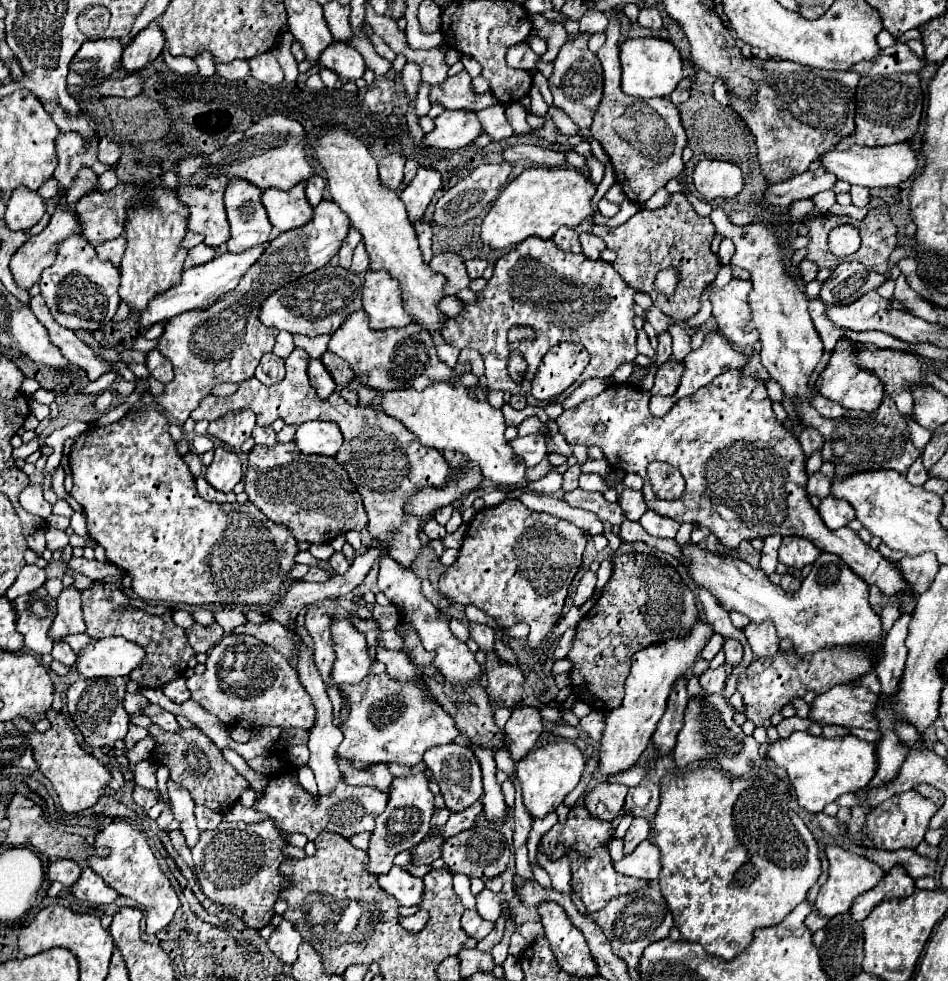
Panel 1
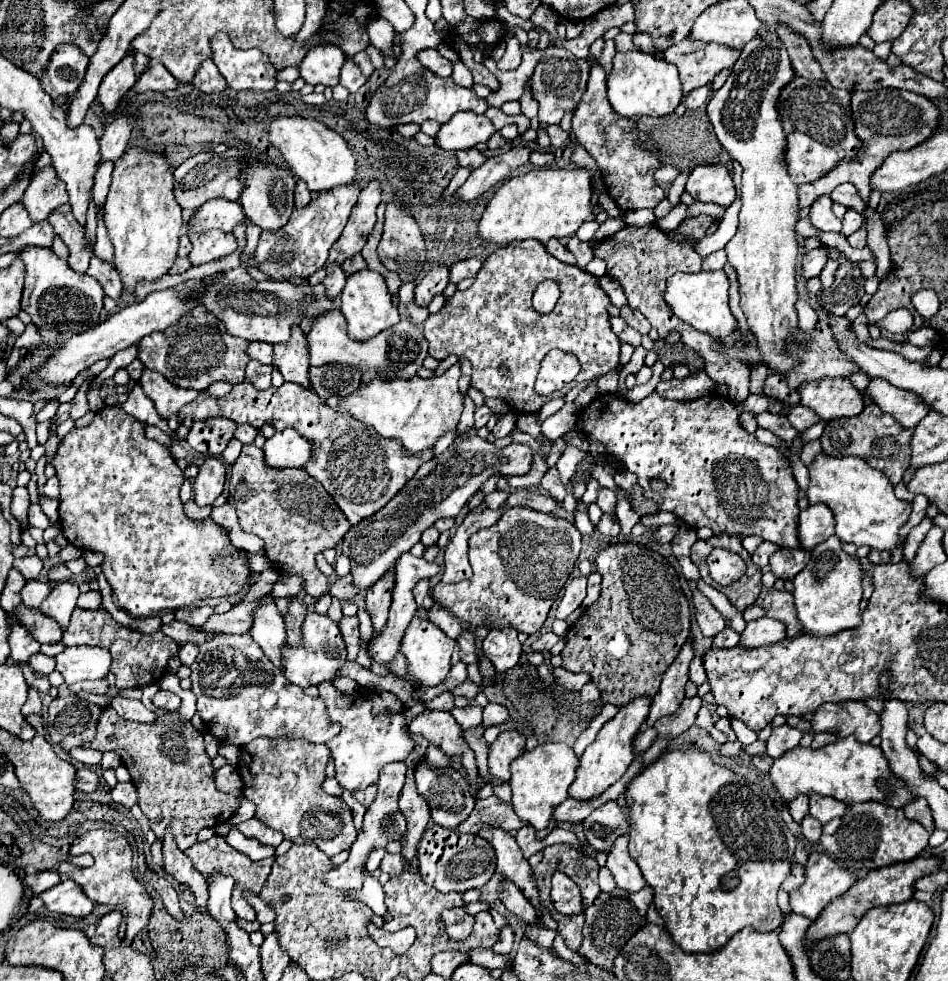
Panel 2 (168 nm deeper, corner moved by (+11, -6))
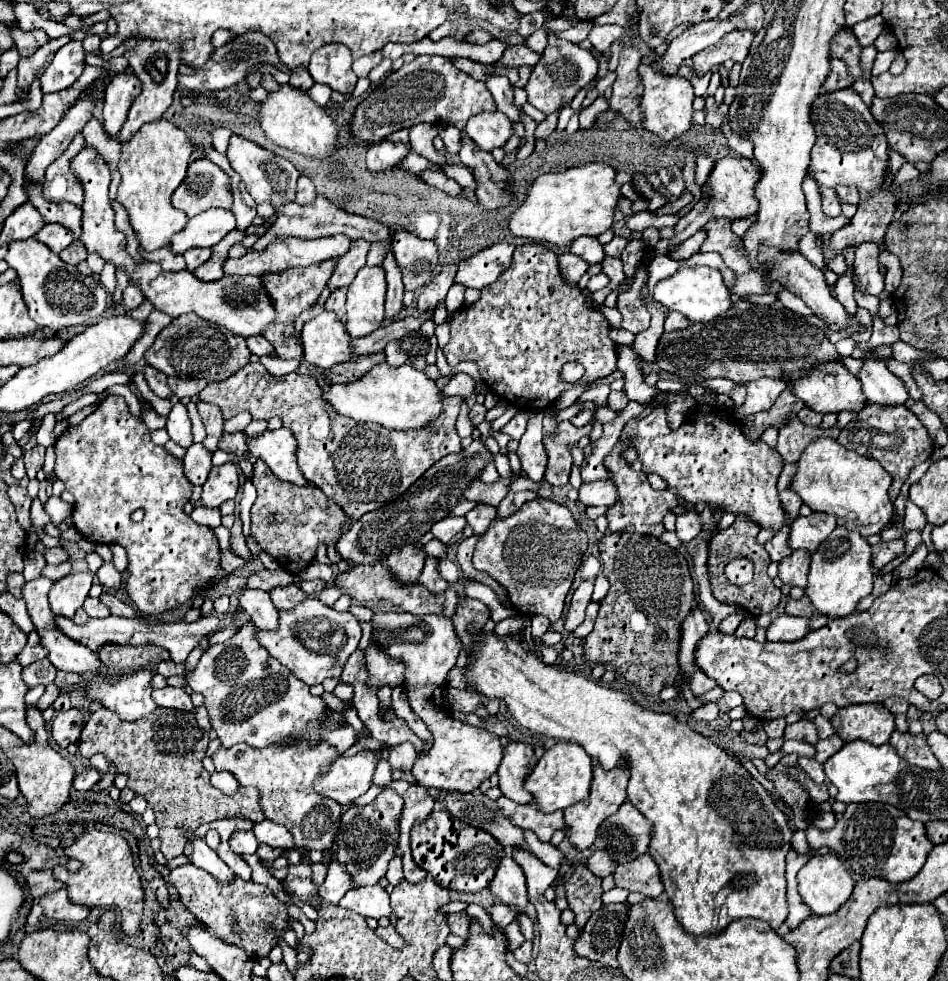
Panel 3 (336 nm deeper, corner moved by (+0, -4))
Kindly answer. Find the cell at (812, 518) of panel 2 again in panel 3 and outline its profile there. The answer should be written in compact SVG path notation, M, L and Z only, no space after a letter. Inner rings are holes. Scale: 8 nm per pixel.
M812 513L808 517L798 517L790 525L788 545L792 551L806 549L812 553L834 529L836 529L836 517L828 513Z

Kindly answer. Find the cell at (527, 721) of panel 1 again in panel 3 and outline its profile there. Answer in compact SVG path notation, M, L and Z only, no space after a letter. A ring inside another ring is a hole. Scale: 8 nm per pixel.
M510 743L504 747L504 759L498 767L500 791L516 803L534 803L534 797L524 789L528 773L536 767L534 749L526 743Z

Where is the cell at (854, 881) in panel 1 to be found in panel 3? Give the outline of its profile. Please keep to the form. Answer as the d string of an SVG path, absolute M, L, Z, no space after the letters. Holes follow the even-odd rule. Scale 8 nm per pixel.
M832 853L814 855L798 871L798 891L802 901L816 915L830 915L846 903L854 889L854 879Z

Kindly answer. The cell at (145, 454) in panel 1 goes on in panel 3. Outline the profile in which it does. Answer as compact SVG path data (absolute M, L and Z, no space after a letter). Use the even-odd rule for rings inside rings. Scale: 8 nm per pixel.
M106 397L92 415L88 415L84 421L80 421L76 427L68 427L54 443L54 451L56 451L56 477L60 481L64 481L66 489L74 495L76 503L74 503L74 511L72 511L72 517L74 517L74 525L76 529L88 539L88 541L94 541L94 543L106 543L106 545L112 545L112 543L120 543L126 553L128 553L128 575L126 575L126 593L128 597L134 601L134 605L138 607L138 611L142 613L150 613L150 615L156 615L156 613L162 613L162 611L168 611L168 609L174 609L182 603L186 603L190 597L194 597L196 593L202 593L204 595L204 589L210 589L214 585L214 577L220 575L220 547L218 547L218 541L212 533L210 527L204 527L204 525L198 525L192 521L190 515L186 515L182 511L184 503L188 503L190 499L190 481L184 477L184 469L182 469L182 461L178 461L176 457L172 457L162 445L156 445L152 443L150 439L150 433L148 433L148 427L144 425L144 421L136 415L130 413L124 397ZM142 507L146 511L146 517L142 523L132 523L130 521L130 513L134 509Z

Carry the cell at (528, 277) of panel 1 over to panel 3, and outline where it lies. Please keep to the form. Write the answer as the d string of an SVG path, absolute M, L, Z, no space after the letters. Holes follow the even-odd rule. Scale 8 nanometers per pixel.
M526 243L516 247L512 257L512 267L508 267L498 281L482 289L482 297L472 307L462 307L448 321L452 325L450 343L444 347L448 365L456 367L462 359L470 359L478 365L482 381L502 399L520 407L524 411L542 411L552 405L558 395L570 389L570 383L560 379L560 369L568 361L582 363L586 373L577 384L592 383L596 379L608 377L616 371L616 343L608 337L610 323L606 317L588 307L584 293L578 287L568 287L556 265L556 253L542 243Z

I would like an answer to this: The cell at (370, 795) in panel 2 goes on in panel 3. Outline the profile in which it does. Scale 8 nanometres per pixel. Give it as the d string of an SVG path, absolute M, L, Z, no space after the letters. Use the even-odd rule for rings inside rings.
M384 789L370 805L366 807L352 805L350 809L344 811L346 821L340 821L340 833L332 843L332 851L336 863L346 865L354 887L376 885L386 875L388 863L398 847L402 807L404 807L404 799L392 789Z

